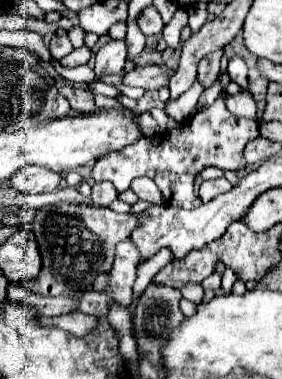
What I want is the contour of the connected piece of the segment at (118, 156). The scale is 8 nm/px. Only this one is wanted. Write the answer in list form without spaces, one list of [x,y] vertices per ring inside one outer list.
[[[221,75],[221,93],[217,101],[207,107],[203,113],[195,113],[191,119],[185,121],[183,133],[179,137],[169,137],[169,135],[155,135],[155,137],[141,137],[137,143],[125,147],[123,151],[109,153],[101,159],[97,159],[93,167],[93,179],[95,183],[101,181],[111,181],[115,189],[121,193],[129,189],[129,183],[135,177],[147,175],[157,181],[159,189],[163,191],[165,199],[169,205],[177,205],[183,209],[193,209],[201,205],[201,199],[194,190],[195,177],[205,169],[205,167],[223,167],[231,171],[243,169],[247,163],[243,157],[243,147],[247,141],[255,139],[259,135],[259,123],[253,119],[243,119],[235,117],[229,113],[225,105],[225,85],[227,85],[227,75]]]

